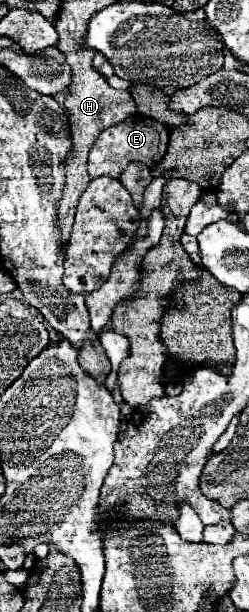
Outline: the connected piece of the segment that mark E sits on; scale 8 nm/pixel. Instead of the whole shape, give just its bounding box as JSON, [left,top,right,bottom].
[89,115,169,177]

